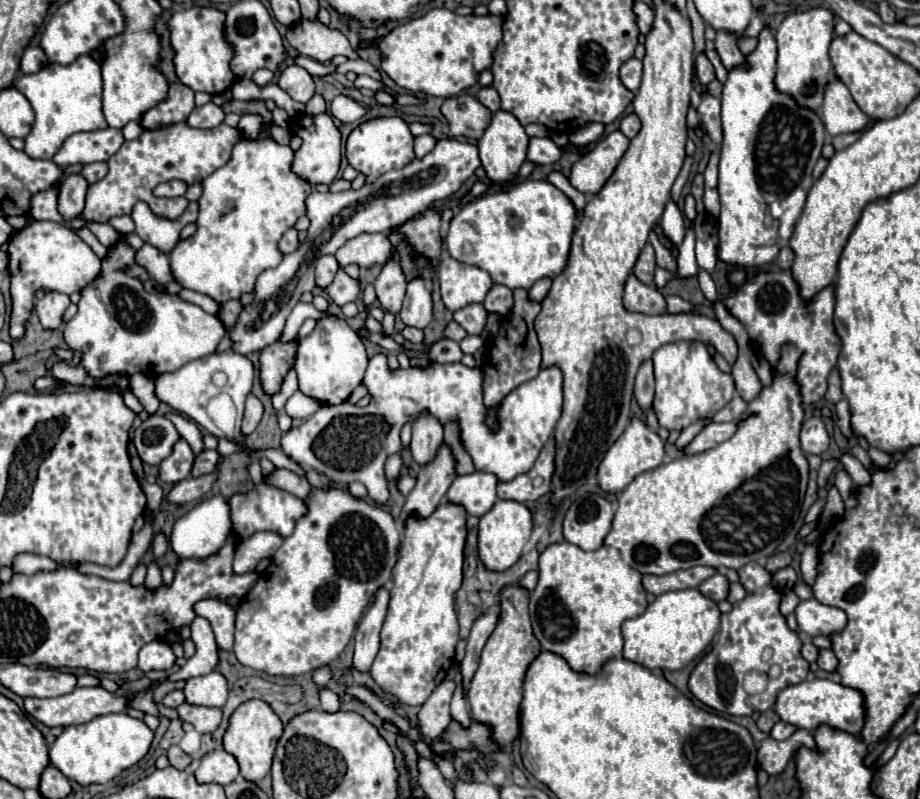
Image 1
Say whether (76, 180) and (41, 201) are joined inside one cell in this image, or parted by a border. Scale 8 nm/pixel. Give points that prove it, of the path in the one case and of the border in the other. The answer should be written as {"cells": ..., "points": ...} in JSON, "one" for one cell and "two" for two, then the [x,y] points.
{"cells":"two","points":[[59,186],[59,194],[57,199],[58,212],[68,221],[73,221],[79,218]]}

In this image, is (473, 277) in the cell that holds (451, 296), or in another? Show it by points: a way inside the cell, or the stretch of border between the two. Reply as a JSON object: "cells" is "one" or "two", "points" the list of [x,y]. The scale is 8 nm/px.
{"cells":"one","points":[[458,291]]}

